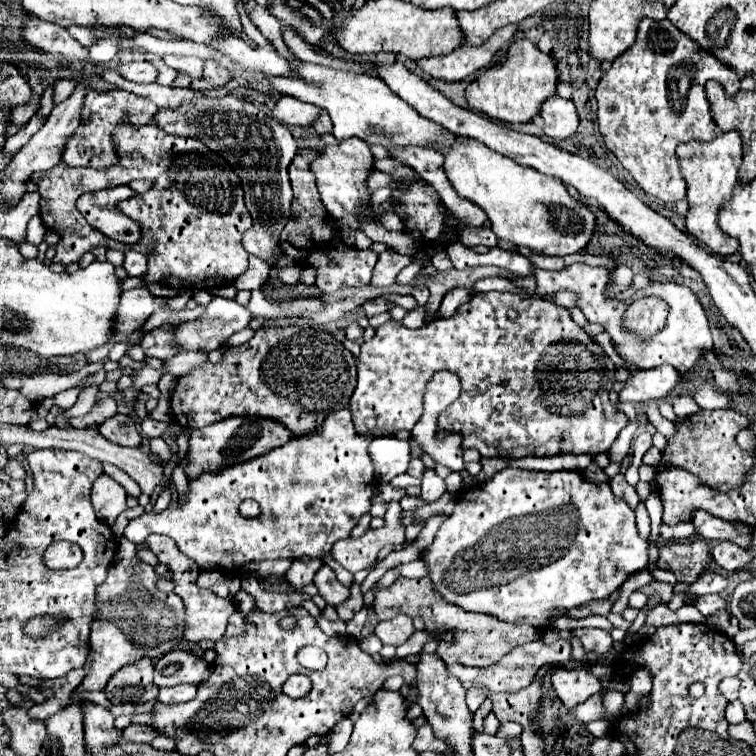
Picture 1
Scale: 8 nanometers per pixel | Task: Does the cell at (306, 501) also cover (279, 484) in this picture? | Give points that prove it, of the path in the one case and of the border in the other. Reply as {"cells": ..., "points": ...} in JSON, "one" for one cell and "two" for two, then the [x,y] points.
{"cells":"one","points":[[293,494]]}

